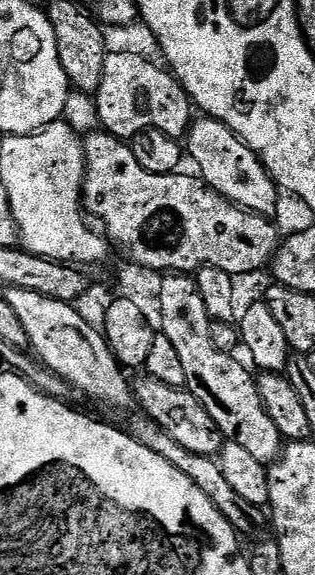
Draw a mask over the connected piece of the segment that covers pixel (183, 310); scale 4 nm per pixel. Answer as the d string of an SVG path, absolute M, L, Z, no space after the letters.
M170 272L163 277L160 288L160 312L162 313L160 332L164 336L168 336L168 340L172 340L172 345L176 347L176 353L180 356L180 364L184 368L186 377L185 389L189 390L192 396L196 396L196 400L200 400L200 404L206 409L208 416L212 416L212 420L218 425L218 431L222 433L223 439L240 444L240 448L247 450L251 456L256 456L258 462L273 463L284 449L283 436L276 428L276 424L272 424L272 416L268 416L268 412L260 400L255 375L253 373L250 375L237 362L237 357L220 352L216 348L216 344L212 344L210 335L212 319L208 308L204 308L204 300L198 291L198 283L189 273Z

